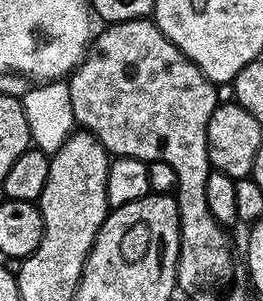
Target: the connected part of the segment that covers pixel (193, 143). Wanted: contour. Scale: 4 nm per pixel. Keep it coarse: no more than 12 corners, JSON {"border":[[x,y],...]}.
{"border":[[149,19],[96,34],[68,82],[114,158],[207,193],[218,86]]}

